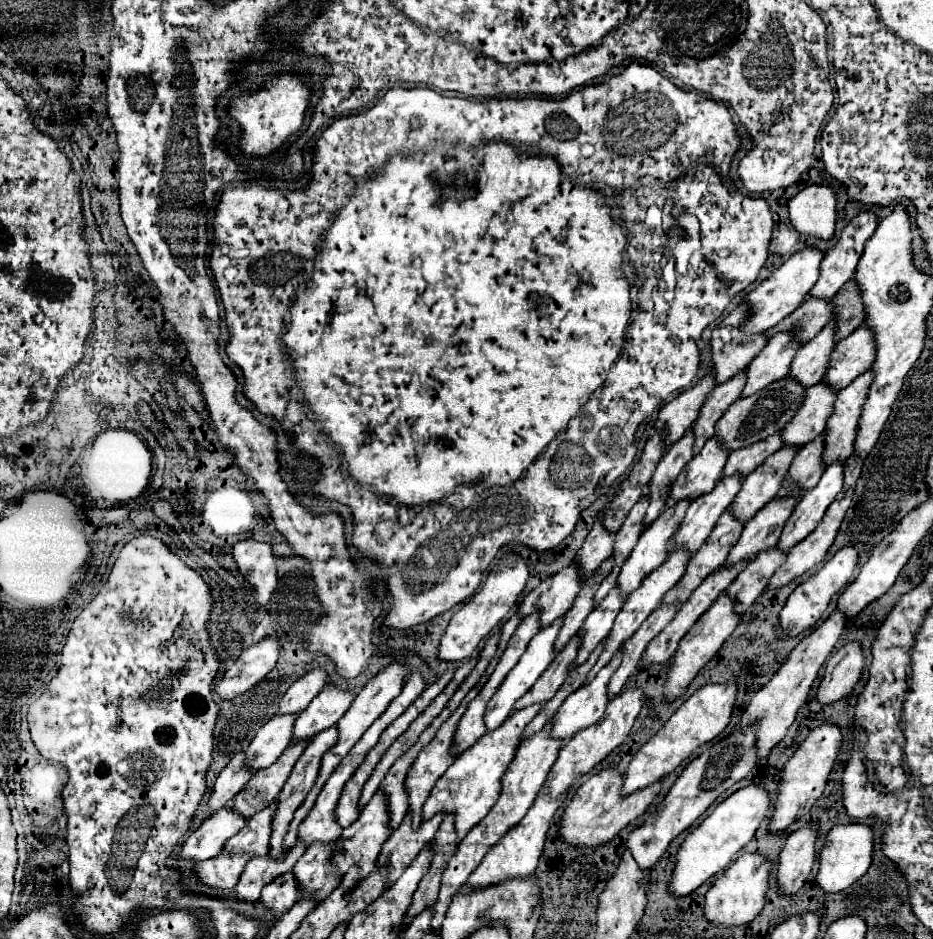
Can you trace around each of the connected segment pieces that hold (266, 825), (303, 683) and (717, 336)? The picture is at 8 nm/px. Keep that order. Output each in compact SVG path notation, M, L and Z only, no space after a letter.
M276 803L268 805L264 811L252 815L240 833L230 837L224 843L224 851L228 853L246 853L250 857L264 857L268 855L268 841L270 841L270 825L272 815L276 811Z
M314 669L314 671L306 673L304 677L300 677L298 681L294 681L292 687L280 699L276 715L282 715L282 713L284 715L286 713L298 715L298 713L302 713L310 705L310 701L322 691L324 679L326 679L326 673L322 669Z
M738 305L720 325L712 331L712 369L716 375L716 385L726 383L728 379L736 377L750 359L766 345L766 335L752 335L748 337L740 331L740 321L746 319L748 313L742 305Z

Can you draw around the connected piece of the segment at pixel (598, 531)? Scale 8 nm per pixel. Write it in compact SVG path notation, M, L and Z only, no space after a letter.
M600 521L594 523L590 529L588 537L584 539L582 547L578 549L574 563L582 563L584 571L592 575L602 561L606 561L612 555L612 545L614 545L614 533L608 533Z

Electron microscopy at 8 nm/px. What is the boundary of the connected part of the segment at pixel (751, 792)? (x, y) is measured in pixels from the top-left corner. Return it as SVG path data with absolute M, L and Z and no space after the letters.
M748 785L724 799L680 845L676 865L668 881L668 893L676 899L696 891L706 879L724 871L734 855L754 837L758 825L768 815L768 791L762 785Z

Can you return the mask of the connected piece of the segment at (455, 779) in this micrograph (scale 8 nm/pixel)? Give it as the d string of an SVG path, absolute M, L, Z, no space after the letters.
M530 705L530 707L520 709L518 713L510 715L502 723L500 729L486 733L476 745L472 745L468 751L464 751L452 763L452 767L448 767L448 771L440 777L440 783L436 783L436 787L432 789L432 795L424 803L422 821L432 819L436 813L450 813L450 815L454 815L456 837L458 837L458 841L462 841L464 835L486 817L486 813L492 809L492 805L500 797L500 779L518 749L520 733L524 731L524 727L532 721L532 717L538 711L540 711L540 705Z

